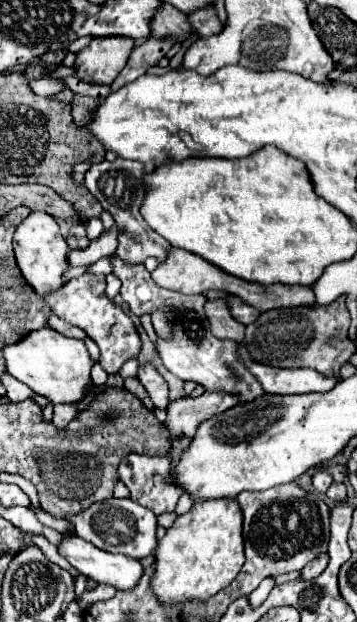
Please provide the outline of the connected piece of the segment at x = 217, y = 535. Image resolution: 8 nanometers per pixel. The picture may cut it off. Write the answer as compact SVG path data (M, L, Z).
M236 499L200 501L176 519L158 541L154 551L156 571L150 579L152 591L160 605L178 605L186 601L208 601L220 589L228 587L244 565L242 511Z

